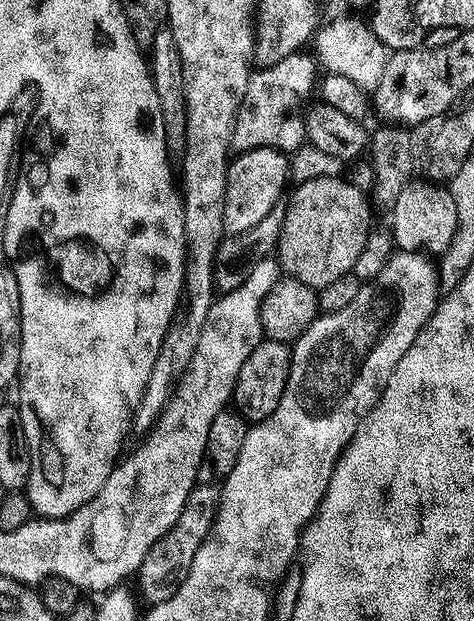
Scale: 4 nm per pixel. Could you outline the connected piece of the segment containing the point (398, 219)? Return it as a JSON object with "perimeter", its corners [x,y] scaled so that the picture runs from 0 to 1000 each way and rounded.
{"perimeter":[[[873,288],[848,304],[846,316],[825,335],[829,390],[842,403],[901,404],[932,411],[945,403],[964,369],[966,340],[947,303],[899,288]]]}

